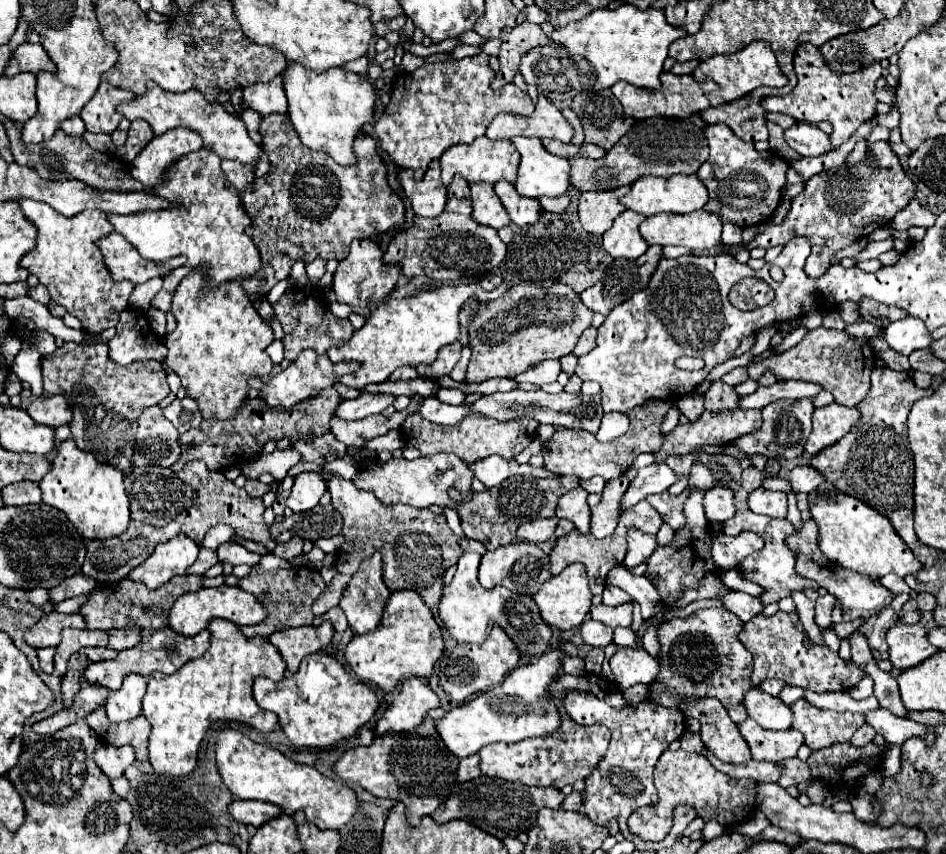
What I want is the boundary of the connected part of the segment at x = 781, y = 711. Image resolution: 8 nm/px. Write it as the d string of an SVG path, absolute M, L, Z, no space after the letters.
M752 688L744 694L744 706L752 720L756 720L766 730L786 730L792 724L790 708L758 688Z

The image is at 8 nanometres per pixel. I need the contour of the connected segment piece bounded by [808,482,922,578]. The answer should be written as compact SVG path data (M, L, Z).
M822 482L816 490L812 490L808 494L808 506L812 520L818 524L818 546L830 562L864 576L886 576L894 572L904 578L906 574L918 572L918 568L922 568L916 556L906 548L904 540L896 534L888 518L860 500L838 492L834 484Z

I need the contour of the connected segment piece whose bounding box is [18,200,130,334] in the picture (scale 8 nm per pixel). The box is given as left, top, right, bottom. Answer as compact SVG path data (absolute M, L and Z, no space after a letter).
M18 200L18 204L24 210L24 216L38 230L34 250L24 254L20 266L38 276L40 284L50 290L52 300L66 306L66 310L82 322L82 328L86 332L100 334L106 328L114 328L122 310L128 308L128 300L114 300L112 296L120 296L118 292L122 292L128 298L130 284L112 280L112 274L104 264L102 252L100 248L96 248L96 242L114 230L106 214L100 210L86 210L78 212L72 218L66 218L44 202Z

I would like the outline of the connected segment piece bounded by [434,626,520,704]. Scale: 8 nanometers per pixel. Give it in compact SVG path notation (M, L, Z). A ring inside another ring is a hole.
M494 626L488 640L482 644L456 644L452 650L444 650L440 660L436 662L434 672L438 674L442 690L454 702L462 704L464 700L476 696L478 692L486 692L488 688L494 688L500 682L504 682L510 670L518 666L518 660L520 660L520 652L516 652L508 634L500 626Z

